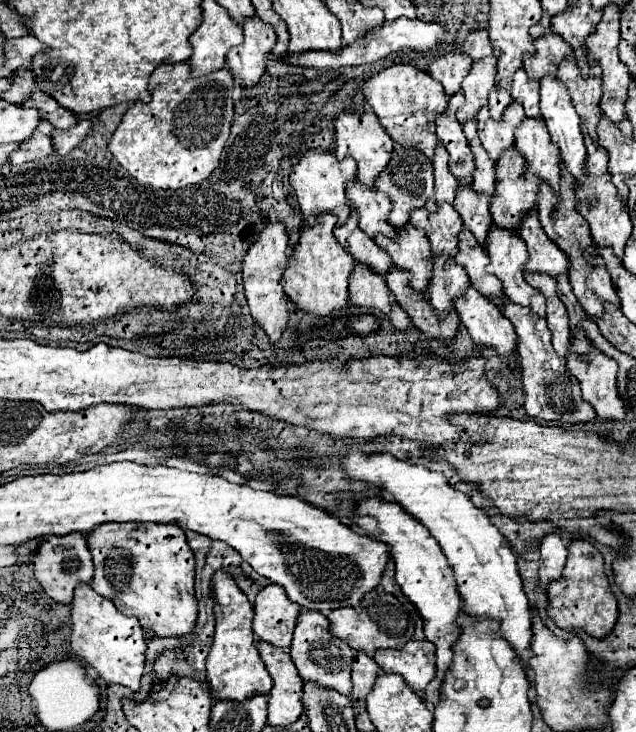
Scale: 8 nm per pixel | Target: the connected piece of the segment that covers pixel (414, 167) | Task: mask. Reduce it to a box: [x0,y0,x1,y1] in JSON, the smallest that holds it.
[377,145,435,229]

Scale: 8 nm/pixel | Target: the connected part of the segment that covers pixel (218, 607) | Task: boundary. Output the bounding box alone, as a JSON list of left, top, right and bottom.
[207,571,273,701]

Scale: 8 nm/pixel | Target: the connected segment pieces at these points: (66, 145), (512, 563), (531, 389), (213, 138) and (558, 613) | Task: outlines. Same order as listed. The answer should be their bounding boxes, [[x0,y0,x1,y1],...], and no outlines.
[[53,119,93,155],[341,451,533,669],[501,299,595,425],[109,63,233,191],[547,539,617,637]]

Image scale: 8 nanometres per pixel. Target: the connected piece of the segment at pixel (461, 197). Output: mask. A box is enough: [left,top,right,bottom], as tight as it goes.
[455,181,493,245]

